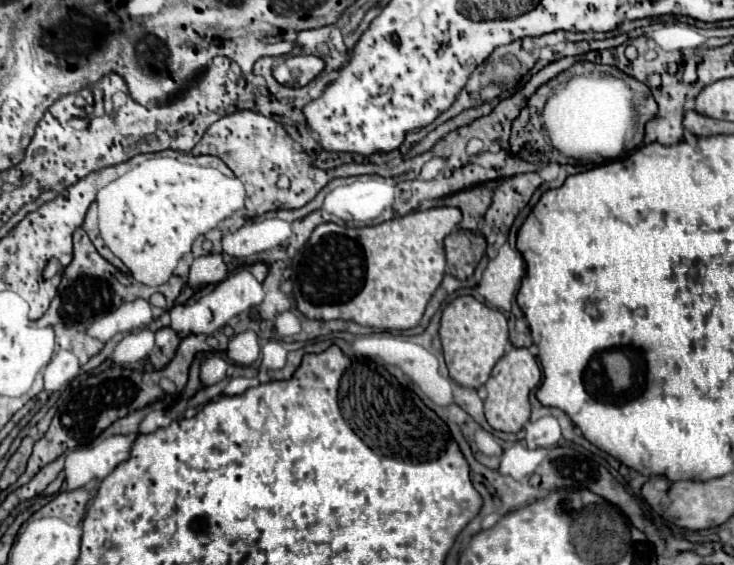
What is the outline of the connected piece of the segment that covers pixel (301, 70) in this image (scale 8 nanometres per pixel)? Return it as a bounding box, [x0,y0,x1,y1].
[273,56,325,88]

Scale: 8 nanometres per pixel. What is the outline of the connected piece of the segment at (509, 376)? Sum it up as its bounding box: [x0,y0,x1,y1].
[485,348,541,432]

